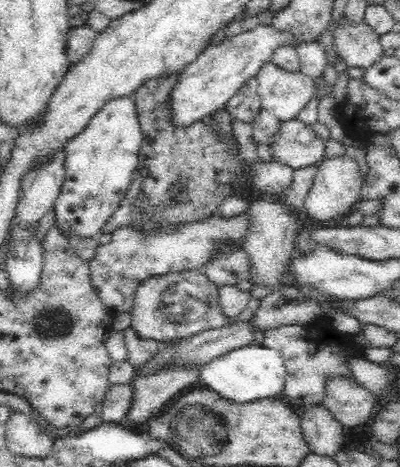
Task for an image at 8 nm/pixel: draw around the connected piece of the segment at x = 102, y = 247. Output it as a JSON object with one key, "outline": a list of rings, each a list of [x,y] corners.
{"outline":[[[247,214],[223,218],[210,215],[197,222],[186,223],[176,233],[143,235],[141,231],[126,225],[96,237],[94,255],[87,261],[92,284],[98,298],[117,314],[128,312],[134,306],[134,297],[140,284],[151,278],[182,271],[201,270],[213,247],[220,240],[232,240],[241,244],[247,232]]]}

